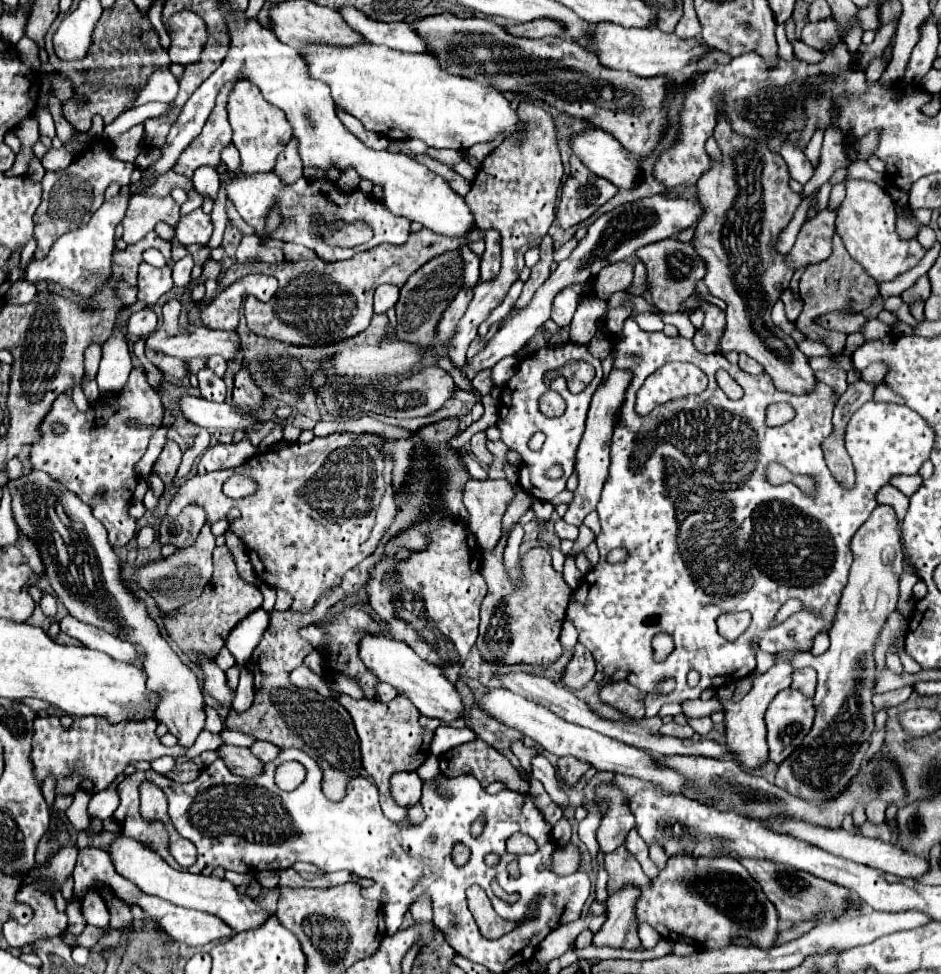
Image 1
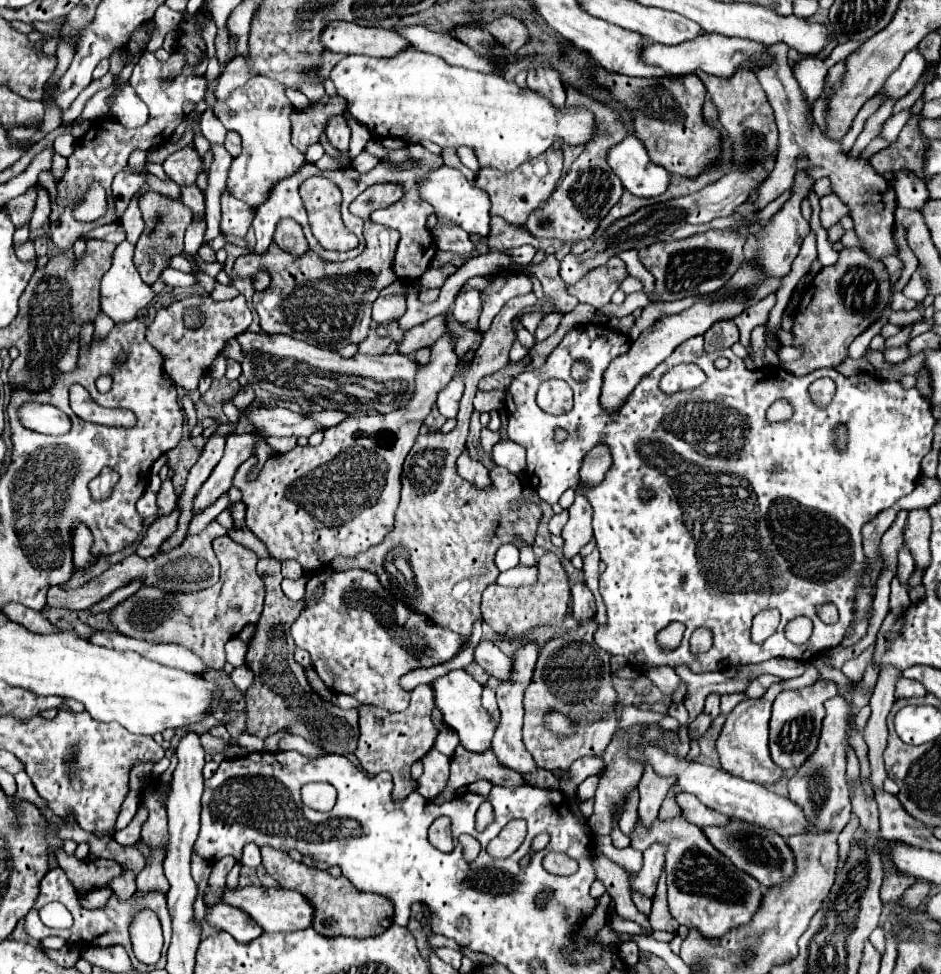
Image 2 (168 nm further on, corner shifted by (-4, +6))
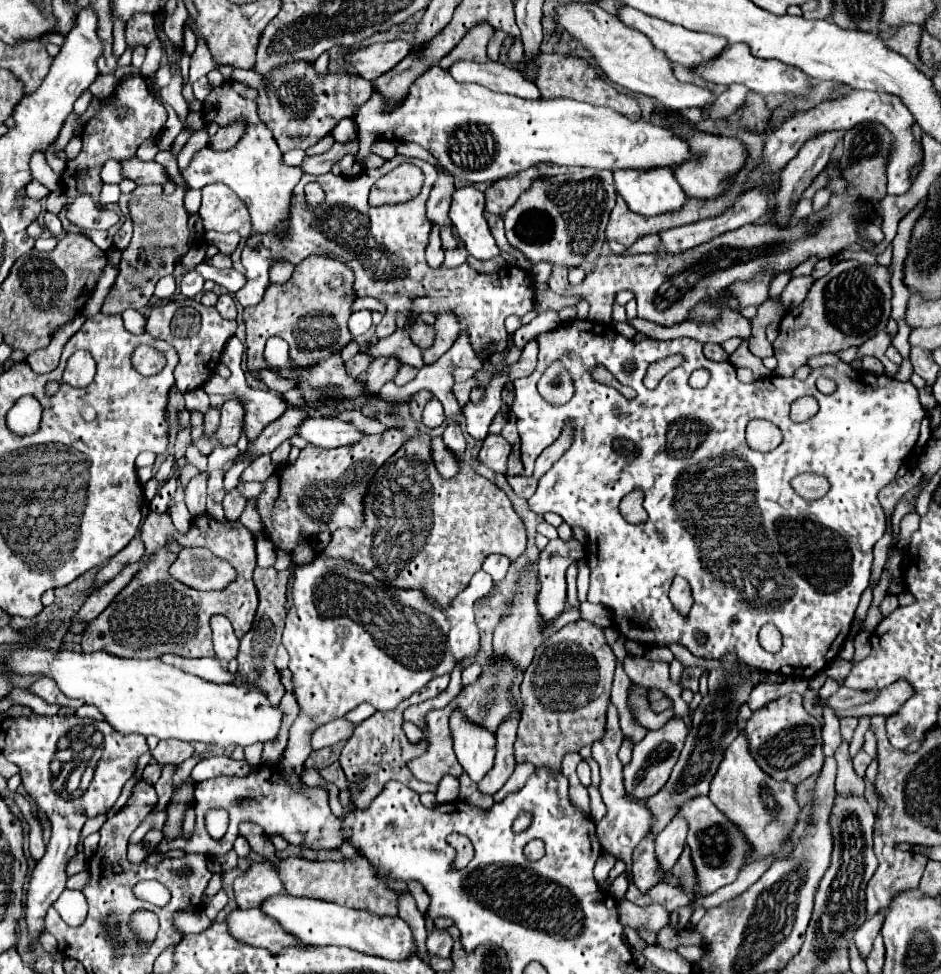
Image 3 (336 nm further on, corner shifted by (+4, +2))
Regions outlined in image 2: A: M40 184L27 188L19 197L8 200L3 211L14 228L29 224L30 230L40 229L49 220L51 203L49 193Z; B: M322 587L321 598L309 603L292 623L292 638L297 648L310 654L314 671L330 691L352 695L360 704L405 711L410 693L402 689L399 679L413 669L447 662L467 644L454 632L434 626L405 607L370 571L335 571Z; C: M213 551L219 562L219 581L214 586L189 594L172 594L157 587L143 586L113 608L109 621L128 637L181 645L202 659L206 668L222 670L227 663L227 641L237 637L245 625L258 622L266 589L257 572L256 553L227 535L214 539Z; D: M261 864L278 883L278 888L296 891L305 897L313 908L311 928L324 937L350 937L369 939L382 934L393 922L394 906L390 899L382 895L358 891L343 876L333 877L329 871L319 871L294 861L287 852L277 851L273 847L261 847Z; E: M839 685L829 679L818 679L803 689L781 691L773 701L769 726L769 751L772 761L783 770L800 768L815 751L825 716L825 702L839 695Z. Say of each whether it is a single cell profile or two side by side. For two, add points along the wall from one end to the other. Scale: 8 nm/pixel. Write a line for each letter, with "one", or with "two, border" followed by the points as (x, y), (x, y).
A: two, border (37, 185), (35, 207), (29, 224)
B: one
C: one
D: one
E: one

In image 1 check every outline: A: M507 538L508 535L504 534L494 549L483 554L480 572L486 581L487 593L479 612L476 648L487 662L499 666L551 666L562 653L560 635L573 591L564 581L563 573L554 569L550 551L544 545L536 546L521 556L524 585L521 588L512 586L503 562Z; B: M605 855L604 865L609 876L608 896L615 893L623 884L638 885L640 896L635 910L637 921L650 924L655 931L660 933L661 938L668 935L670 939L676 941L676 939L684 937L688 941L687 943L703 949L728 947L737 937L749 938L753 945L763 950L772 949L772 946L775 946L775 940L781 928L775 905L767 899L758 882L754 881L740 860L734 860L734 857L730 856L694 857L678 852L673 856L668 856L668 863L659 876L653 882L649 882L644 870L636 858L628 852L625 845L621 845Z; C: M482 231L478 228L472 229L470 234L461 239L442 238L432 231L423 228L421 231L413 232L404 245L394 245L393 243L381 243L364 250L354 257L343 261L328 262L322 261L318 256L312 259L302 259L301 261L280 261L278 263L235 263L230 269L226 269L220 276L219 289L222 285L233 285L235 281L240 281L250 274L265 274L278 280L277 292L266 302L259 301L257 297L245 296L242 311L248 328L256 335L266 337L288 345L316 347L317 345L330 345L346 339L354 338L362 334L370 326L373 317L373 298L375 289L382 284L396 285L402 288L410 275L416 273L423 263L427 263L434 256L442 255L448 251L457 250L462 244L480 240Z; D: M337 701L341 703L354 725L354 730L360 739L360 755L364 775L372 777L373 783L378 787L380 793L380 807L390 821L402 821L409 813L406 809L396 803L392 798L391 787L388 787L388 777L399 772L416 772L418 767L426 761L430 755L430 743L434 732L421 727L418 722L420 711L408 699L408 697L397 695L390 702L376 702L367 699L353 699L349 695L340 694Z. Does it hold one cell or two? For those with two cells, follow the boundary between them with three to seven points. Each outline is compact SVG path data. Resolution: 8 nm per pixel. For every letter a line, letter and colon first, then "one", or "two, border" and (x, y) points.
A: one
B: one
C: one
D: one

